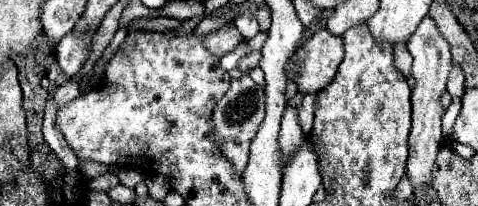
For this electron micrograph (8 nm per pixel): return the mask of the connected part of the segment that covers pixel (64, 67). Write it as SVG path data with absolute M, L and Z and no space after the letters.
M68 33L56 49L58 69L66 77L72 77L82 67L82 63L88 59L88 53L90 53L88 49L90 49L90 45L84 43L84 37L74 37Z

